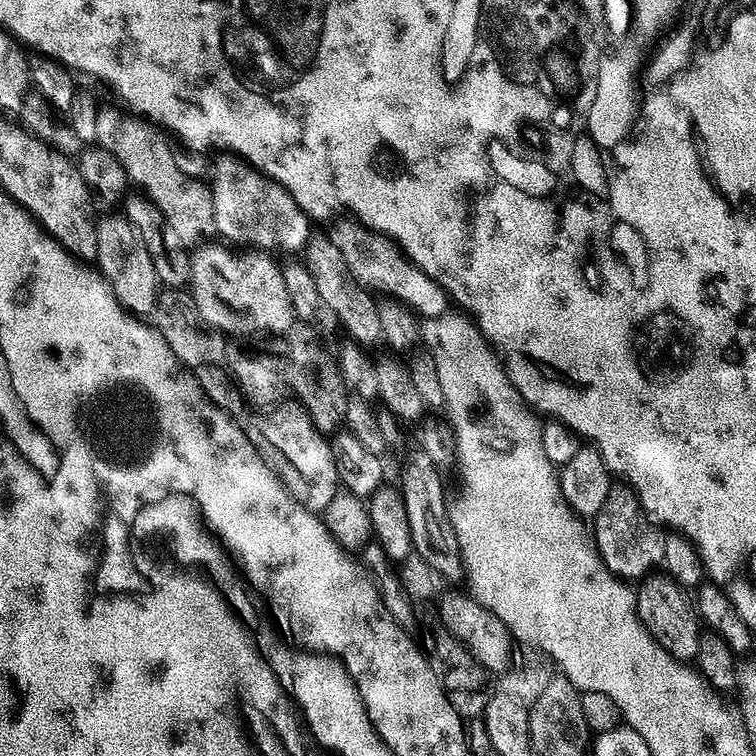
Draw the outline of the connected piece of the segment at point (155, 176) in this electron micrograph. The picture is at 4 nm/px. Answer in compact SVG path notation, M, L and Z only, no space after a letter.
M104 106L99 109L94 122L95 143L105 148L114 158L118 158L129 181L156 203L175 243L177 240L180 244L199 245L205 238L211 237L208 235L213 235L216 226L211 187L205 181L203 184L202 181L187 176L176 165L176 156L172 153L171 146L164 141L165 133L157 125L120 108Z

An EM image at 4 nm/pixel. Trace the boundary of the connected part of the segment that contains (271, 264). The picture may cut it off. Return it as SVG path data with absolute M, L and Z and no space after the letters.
M204 242L195 249L196 252L192 256L192 265L189 263L186 268L187 275L190 277L190 291L192 300L198 306L198 314L202 314L202 318L211 328L216 328L219 332L223 332L232 338L244 338L240 336L252 336L255 332L268 332L264 334L286 334L292 329L294 323L294 313L292 311L292 303L290 302L290 294L286 290L286 282L282 282L282 272L280 264L277 261L272 261L267 251L264 250L237 250L235 247L229 246L227 243L219 242L220 244L208 244L212 242Z

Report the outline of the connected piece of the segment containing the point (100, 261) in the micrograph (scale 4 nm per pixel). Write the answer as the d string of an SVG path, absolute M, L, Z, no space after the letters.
M123 214L104 216L95 221L98 250L94 261L95 267L104 275L108 285L114 290L124 311L141 318L151 317L156 308L158 281L154 262L150 262L150 254L146 254L146 246L138 238L134 226Z

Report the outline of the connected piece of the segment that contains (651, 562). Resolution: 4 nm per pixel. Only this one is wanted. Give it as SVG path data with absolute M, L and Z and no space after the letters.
M613 483L610 494L606 494L606 502L602 502L602 510L598 510L590 531L602 562L621 580L639 581L663 565L665 529L648 517L636 497L636 492L629 488L627 483Z

